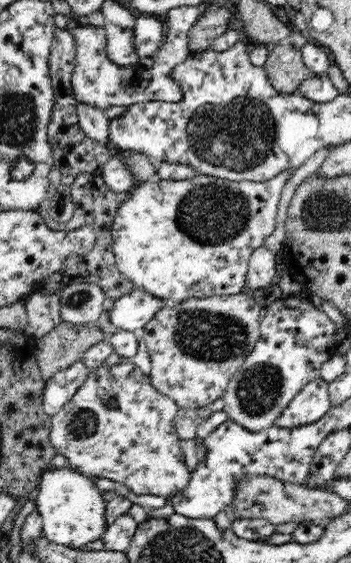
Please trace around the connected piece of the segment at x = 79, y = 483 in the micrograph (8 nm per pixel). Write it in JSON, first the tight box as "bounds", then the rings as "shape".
{"bounds":[34,464,106,547],"shape":[[[66,464],[61,468],[49,466],[41,472],[34,510],[40,513],[43,520],[43,536],[50,542],[67,547],[84,546],[88,542],[100,540],[106,532],[106,502],[90,474],[72,470]]]}

